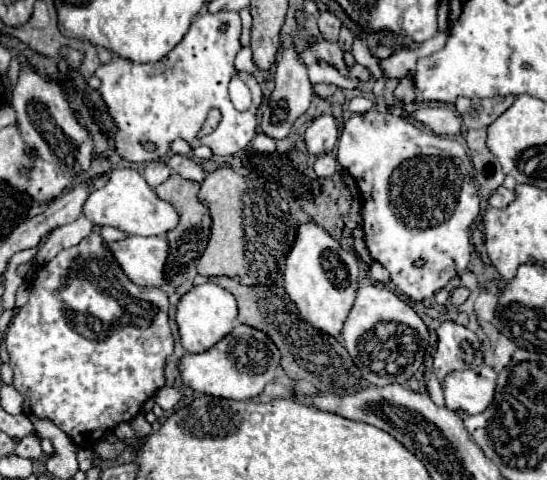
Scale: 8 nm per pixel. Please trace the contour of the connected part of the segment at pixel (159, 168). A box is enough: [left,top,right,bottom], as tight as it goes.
[145,160,171,186]

